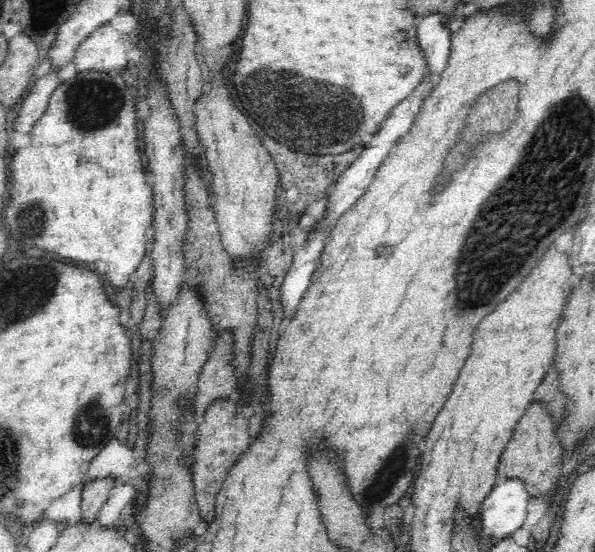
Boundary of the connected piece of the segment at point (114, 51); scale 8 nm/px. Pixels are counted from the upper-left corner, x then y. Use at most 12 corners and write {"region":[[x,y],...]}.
{"region":[[100,26],[77,46],[79,73],[110,73],[127,66],[133,42]]}

